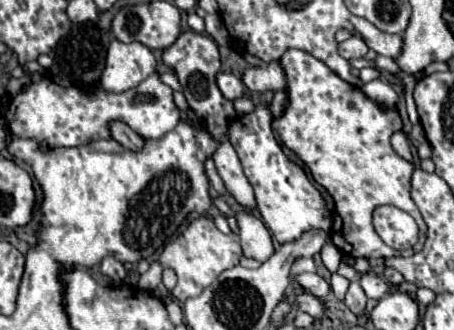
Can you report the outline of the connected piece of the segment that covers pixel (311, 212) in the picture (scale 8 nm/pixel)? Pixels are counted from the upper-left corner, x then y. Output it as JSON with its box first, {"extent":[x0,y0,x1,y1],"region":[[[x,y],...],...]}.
{"extent":[229,104,331,244],"region":[[[261,104],[255,108],[255,112],[245,114],[231,122],[229,126],[229,140],[233,148],[237,150],[237,156],[243,164],[243,170],[247,174],[249,184],[255,190],[257,206],[263,216],[265,226],[273,232],[273,238],[279,244],[285,244],[289,240],[297,240],[301,232],[309,228],[331,228],[331,214],[325,206],[325,200],[315,190],[315,186],[309,182],[305,170],[301,166],[295,166],[287,160],[281,146],[277,144],[273,130],[271,130],[271,112],[269,106]]]}

